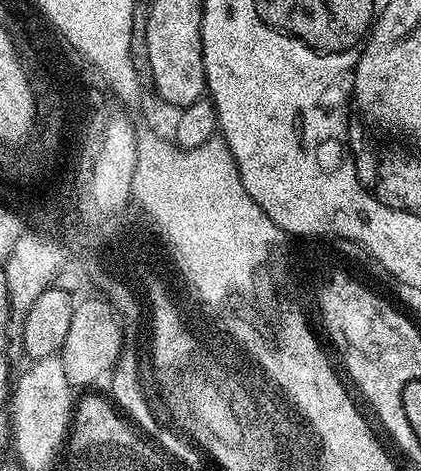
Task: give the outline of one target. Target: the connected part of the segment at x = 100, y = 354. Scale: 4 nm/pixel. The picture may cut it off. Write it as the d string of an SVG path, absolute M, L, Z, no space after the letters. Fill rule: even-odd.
M83 297L75 305L72 312L72 321L68 324L68 336L64 339L60 351L64 376L68 376L68 384L71 388L106 388L109 387L110 378L120 360L123 344L122 324L117 312L103 298Z

